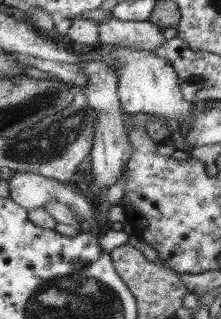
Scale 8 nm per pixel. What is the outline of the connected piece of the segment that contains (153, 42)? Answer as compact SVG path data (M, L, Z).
M111 17L98 22L100 32L99 46L106 47L112 44L122 44L128 48L153 51L158 45L164 45L164 28L148 21L129 22Z

